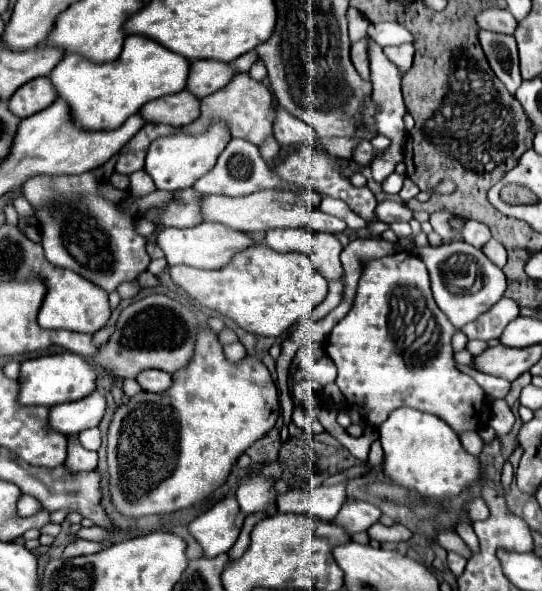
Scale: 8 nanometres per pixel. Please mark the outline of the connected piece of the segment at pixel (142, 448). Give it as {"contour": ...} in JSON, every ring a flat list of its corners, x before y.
{"contour":[[199,332,197,336,197,346,195,346,195,356,191,360,191,364,187,368,183,368,181,372,175,372,173,374,173,386,163,392,161,396,143,396,143,398,135,398,135,402,131,400,131,404,135,408,127,408,127,404,119,406,111,418,111,424,109,424,109,434,107,434,107,440,109,440,109,446,107,446,107,470,109,470,109,492,111,492,111,502,113,506,117,508,119,514,123,516,131,516,131,518,139,518,139,516,149,516,149,514,163,514,163,512,175,512,175,510,181,510,181,508,191,508,195,506,197,502,205,500,211,492,215,492,219,486,225,484,227,476,231,474,231,468,233,464,237,462,237,458,241,454,245,454,245,450,249,446,253,446,259,438,263,438,277,422,279,418,279,398,277,398,277,388,275,388,275,382,269,374,269,370,265,368,265,364,255,358,255,356,245,356,239,364,231,364,225,356,223,356,223,348,217,340,217,336,213,332]]}

